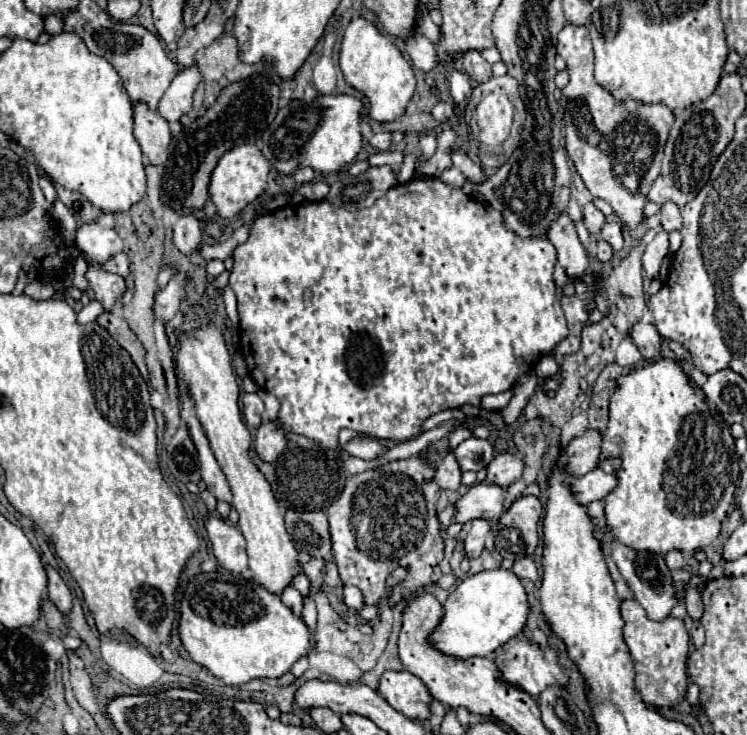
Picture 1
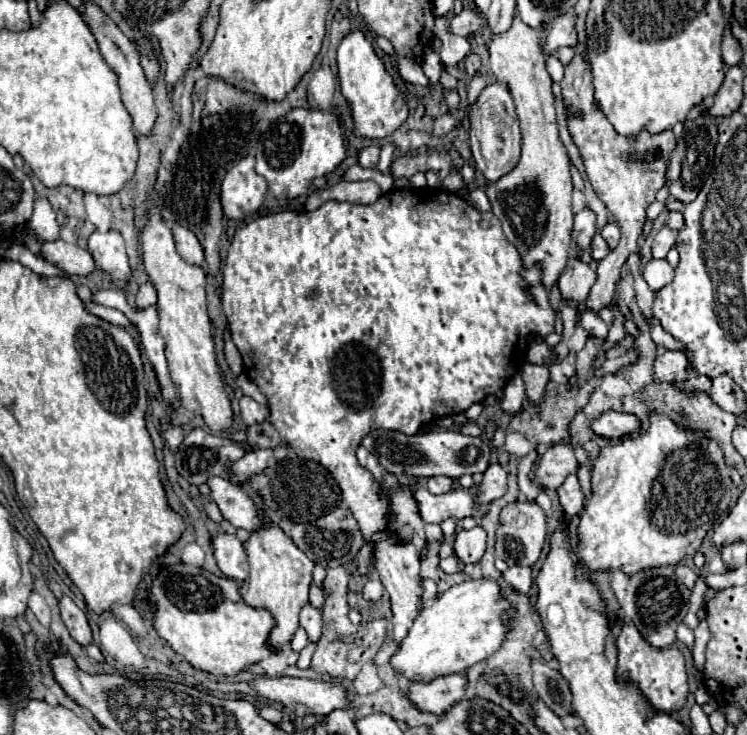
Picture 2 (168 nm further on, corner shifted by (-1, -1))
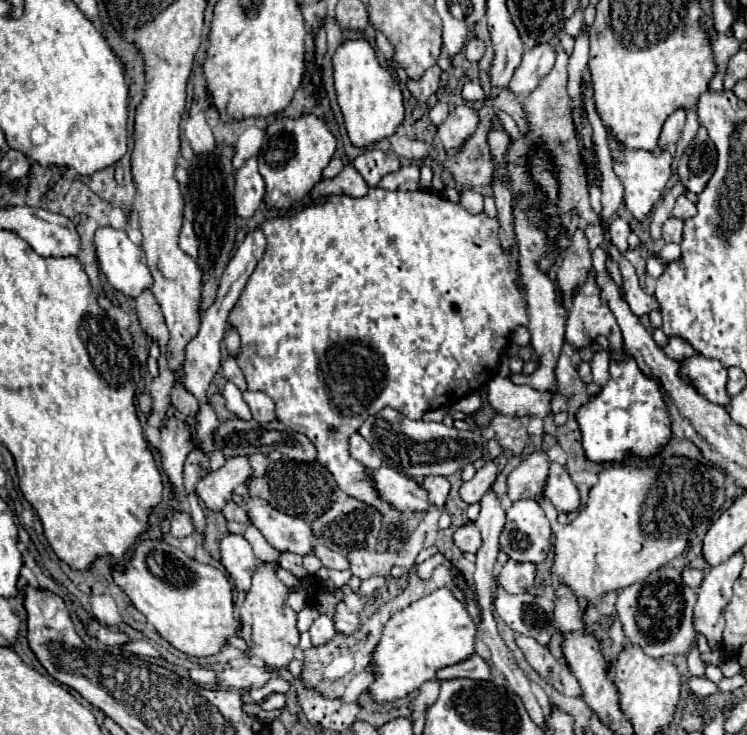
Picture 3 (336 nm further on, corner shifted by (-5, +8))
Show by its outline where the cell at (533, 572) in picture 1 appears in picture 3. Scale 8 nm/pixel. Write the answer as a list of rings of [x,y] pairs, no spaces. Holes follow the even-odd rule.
[[[509,559],[499,573],[499,583],[509,593],[527,593],[529,587],[533,585],[533,579],[535,579],[535,565],[517,563],[513,559]]]

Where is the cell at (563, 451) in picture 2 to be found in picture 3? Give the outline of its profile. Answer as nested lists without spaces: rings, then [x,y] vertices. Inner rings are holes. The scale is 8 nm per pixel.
[[[535,451],[527,455],[521,465],[507,477],[507,497],[509,501],[535,499],[545,487],[549,475],[549,457],[545,451]]]

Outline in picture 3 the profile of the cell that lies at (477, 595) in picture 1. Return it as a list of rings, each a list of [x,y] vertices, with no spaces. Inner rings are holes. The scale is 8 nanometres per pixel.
[[[441,587],[431,595],[415,601],[407,609],[395,613],[385,625],[383,637],[373,651],[377,663],[377,679],[369,687],[377,703],[393,701],[413,693],[425,681],[431,681],[443,667],[461,663],[475,653],[477,625],[465,601],[459,601],[449,589]]]

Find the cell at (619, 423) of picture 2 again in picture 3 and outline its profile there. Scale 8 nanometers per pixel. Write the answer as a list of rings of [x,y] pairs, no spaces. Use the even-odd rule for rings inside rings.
[[[633,359],[627,363],[611,361],[609,373],[611,379],[601,393],[577,411],[577,423],[583,433],[583,449],[587,459],[597,463],[613,463],[621,461],[627,453],[641,457],[655,455],[671,437],[671,421],[659,385],[653,379],[647,379]]]

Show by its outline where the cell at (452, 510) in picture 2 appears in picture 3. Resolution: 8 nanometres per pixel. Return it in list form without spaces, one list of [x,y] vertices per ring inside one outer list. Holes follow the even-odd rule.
[[[387,465],[373,471],[373,481],[381,497],[399,511],[427,511],[433,507],[433,503],[429,503],[429,491],[425,491],[421,483]]]

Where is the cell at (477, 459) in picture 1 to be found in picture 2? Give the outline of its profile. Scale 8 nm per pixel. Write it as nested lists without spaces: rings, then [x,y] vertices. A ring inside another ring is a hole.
[[[373,430],[361,442],[373,456],[377,456],[379,464],[391,474],[409,474],[413,478],[431,478],[431,476],[449,476],[457,480],[463,474],[485,472],[489,466],[489,444],[483,438],[465,436],[457,430],[433,430],[433,432],[417,432],[407,436],[395,430]]]

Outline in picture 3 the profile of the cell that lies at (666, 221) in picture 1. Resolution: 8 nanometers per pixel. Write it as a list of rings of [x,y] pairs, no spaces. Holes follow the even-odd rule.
[[[681,195],[681,197],[677,199],[677,203],[675,203],[673,217],[677,217],[677,219],[691,219],[695,213],[697,213],[695,205],[693,205],[689,199],[685,199],[685,197]]]

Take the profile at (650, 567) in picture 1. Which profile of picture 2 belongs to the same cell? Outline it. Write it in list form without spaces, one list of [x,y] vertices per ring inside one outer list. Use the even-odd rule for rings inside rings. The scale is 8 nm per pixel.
[[[671,566],[651,568],[645,572],[639,572],[637,576],[621,576],[621,572],[613,572],[611,576],[611,588],[617,596],[617,602],[625,614],[627,620],[631,620],[641,636],[653,646],[653,648],[669,648],[675,644],[675,630],[677,624],[685,618],[689,610],[689,596],[691,592],[681,584],[673,572]]]

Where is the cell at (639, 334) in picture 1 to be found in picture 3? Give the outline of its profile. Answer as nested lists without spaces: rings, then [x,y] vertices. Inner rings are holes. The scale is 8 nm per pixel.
[[[691,355],[681,361],[681,379],[697,389],[705,399],[717,405],[729,403],[729,395],[725,391],[727,369],[717,361],[705,355]]]

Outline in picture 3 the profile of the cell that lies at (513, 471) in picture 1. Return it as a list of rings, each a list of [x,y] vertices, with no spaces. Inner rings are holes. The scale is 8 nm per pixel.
[[[489,459],[489,461],[475,473],[475,477],[473,477],[471,481],[463,483],[463,487],[459,489],[461,499],[463,499],[465,503],[479,503],[481,497],[493,487],[497,475],[499,475],[499,469],[497,469],[495,461]]]

